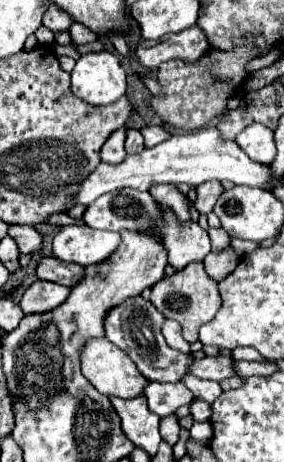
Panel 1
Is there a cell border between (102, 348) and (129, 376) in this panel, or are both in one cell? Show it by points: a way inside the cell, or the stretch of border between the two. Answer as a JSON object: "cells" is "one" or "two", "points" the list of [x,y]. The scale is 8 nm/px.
{"cells":"one","points":[[127,380]]}

